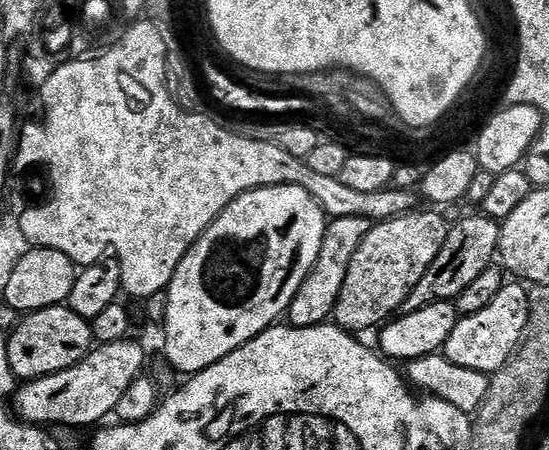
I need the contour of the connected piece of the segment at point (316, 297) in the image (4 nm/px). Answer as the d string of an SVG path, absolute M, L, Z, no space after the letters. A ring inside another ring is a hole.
M340 217L327 222L320 257L316 257L316 265L312 265L300 289L296 289L296 297L292 297L288 312L289 326L318 327L333 316L340 289L344 289L344 277L348 277L348 265L352 265L352 257L356 257L356 249L360 249L360 241L368 237L371 226L370 220L364 217Z

